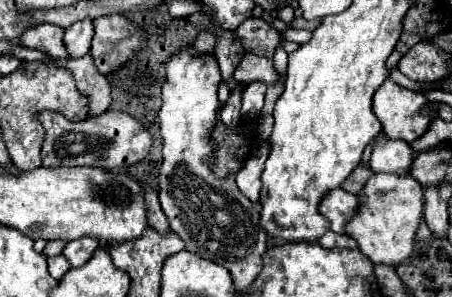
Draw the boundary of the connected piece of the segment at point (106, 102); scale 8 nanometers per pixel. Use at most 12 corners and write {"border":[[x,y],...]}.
{"border":[[90,54],[54,59],[68,68],[76,88],[88,98],[88,116],[108,110],[112,96],[108,80],[94,68]]}

